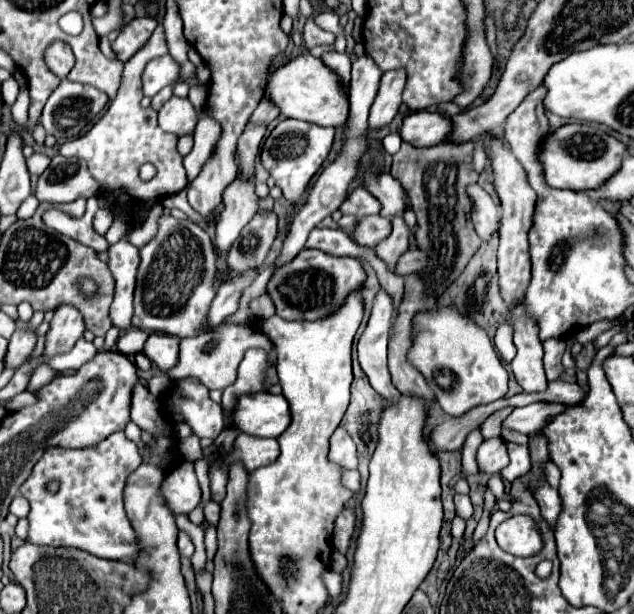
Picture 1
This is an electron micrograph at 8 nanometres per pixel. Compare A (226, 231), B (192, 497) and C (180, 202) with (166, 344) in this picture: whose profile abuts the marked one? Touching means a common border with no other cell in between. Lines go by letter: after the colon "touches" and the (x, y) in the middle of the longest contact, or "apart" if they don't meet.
A: apart
B: apart
C: apart

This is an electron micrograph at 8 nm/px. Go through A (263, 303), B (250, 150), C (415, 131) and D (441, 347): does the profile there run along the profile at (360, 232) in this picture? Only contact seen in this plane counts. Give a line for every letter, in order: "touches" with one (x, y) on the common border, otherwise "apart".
A: apart
B: apart
C: apart
D: apart

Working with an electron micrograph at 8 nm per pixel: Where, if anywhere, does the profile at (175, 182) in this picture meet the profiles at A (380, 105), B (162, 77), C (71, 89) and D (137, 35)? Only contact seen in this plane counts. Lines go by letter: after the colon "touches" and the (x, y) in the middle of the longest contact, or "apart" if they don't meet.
A: apart
B: touches (143, 70)
C: touches (68, 140)
D: touches (144, 45)

